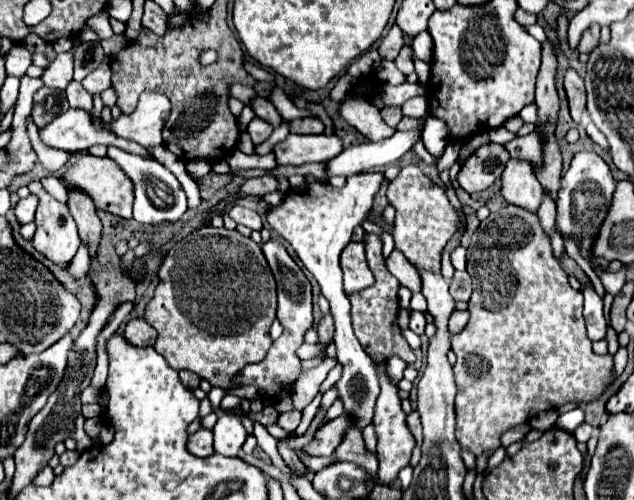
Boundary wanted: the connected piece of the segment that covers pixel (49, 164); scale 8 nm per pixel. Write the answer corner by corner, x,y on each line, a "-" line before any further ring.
29,117
29,121
27,121
27,133
29,133
31,145
33,145
33,149
35,149
37,157
39,157
39,161
41,161
49,171
57,171
59,167
65,165
67,153
65,153
65,151
57,151
57,149
47,147
47,145
39,139
39,131
37,131
35,123
31,121
31,117

